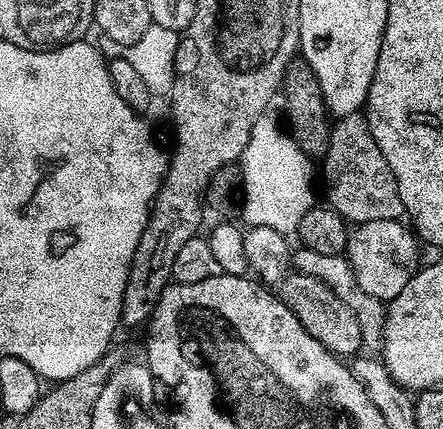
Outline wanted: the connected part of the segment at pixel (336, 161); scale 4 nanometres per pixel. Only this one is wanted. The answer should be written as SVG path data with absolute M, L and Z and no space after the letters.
M363 112L339 118L328 134L328 150L322 159L324 185L328 188L327 204L335 213L353 226L374 223L374 219L401 220L405 216L404 204L398 195L398 183L386 155L374 143L374 135Z

